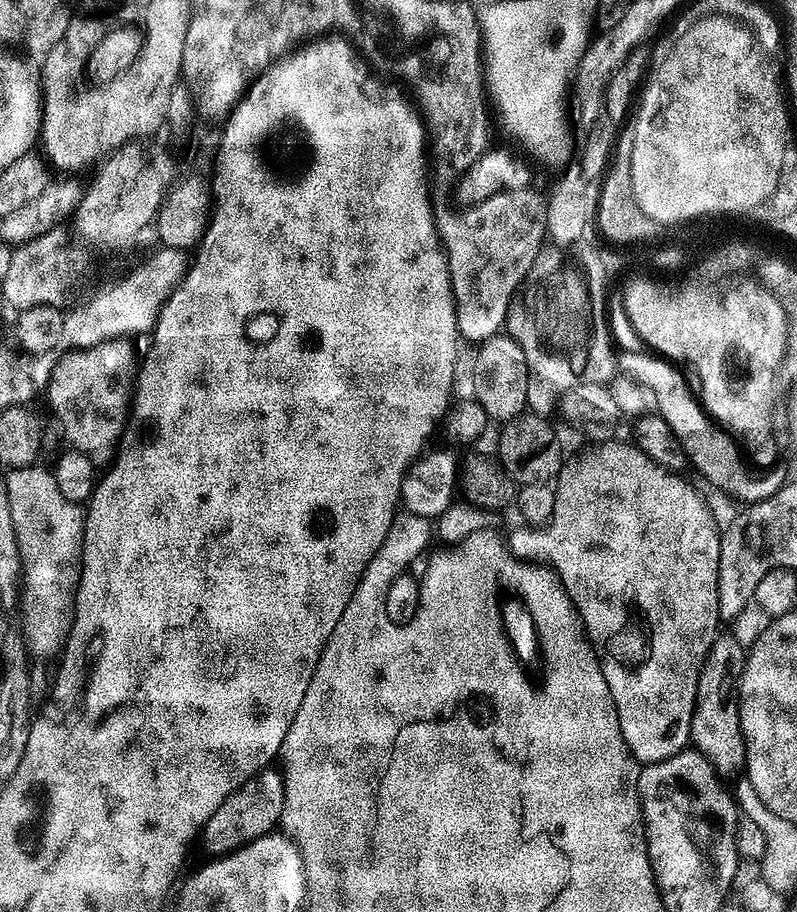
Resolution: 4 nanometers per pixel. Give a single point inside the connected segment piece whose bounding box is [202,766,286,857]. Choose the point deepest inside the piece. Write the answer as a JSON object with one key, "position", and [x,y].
{"position":[257,807]}

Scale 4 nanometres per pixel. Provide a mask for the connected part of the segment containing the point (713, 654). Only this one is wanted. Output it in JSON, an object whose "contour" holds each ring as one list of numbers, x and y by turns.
{"contour":[[731,634,717,635,698,678,690,744,695,751,702,753,724,778,735,777,745,767,746,742,740,721,740,679,745,655,746,650,740,645,738,638]]}

